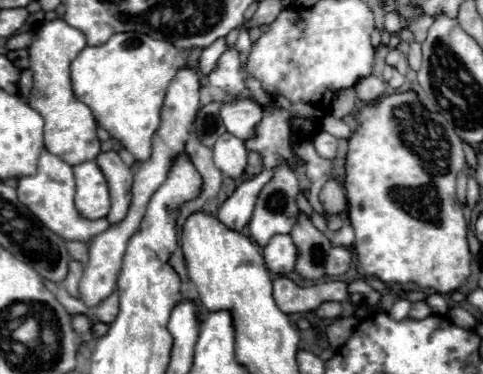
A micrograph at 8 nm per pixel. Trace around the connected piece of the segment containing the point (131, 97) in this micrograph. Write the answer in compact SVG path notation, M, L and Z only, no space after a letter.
M116 33L104 45L84 47L80 51L80 55L70 65L72 87L76 97L90 107L96 123L114 139L118 139L134 155L136 163L142 163L152 153L152 135L160 125L160 111L164 105L168 83L184 63L186 55L170 45L170 41L158 41L144 33Z

